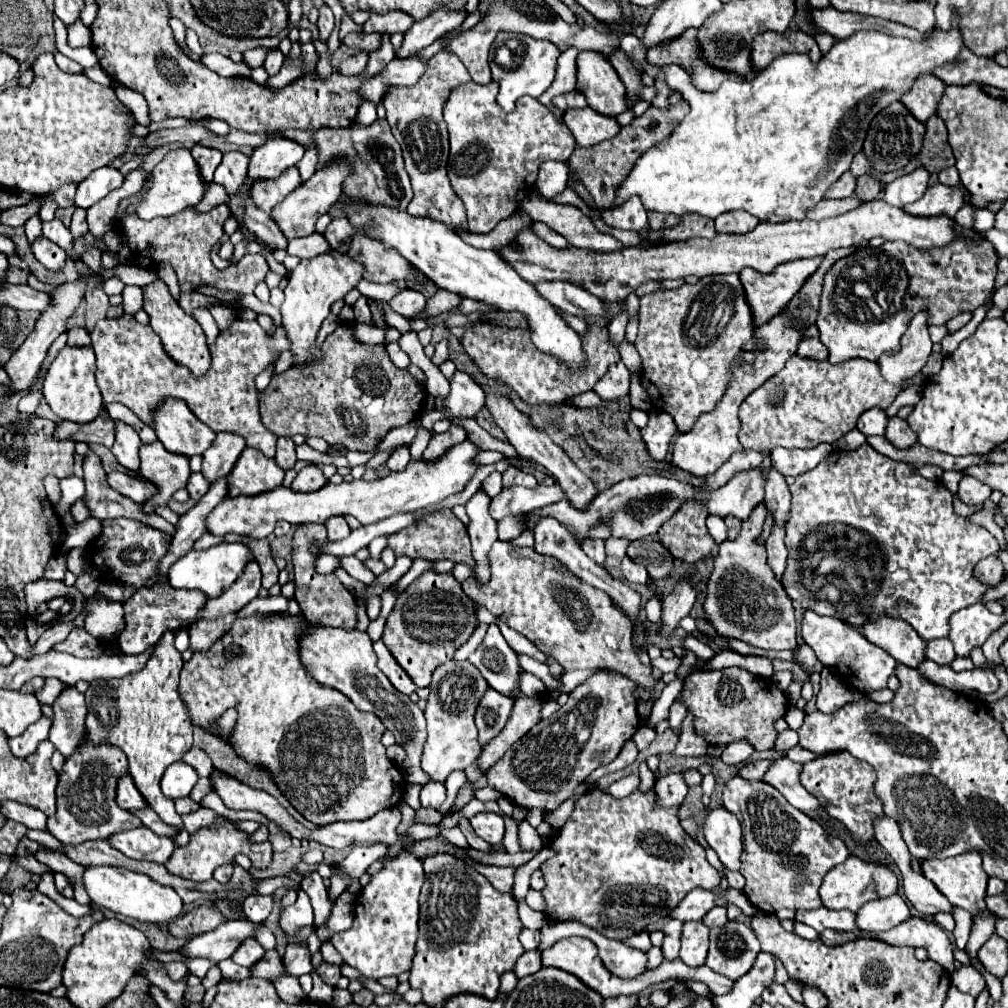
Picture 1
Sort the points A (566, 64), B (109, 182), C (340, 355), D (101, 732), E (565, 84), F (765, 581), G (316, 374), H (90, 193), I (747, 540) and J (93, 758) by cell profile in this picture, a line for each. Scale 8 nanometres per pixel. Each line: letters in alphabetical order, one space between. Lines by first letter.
A E
B H
C G
D
F I
J

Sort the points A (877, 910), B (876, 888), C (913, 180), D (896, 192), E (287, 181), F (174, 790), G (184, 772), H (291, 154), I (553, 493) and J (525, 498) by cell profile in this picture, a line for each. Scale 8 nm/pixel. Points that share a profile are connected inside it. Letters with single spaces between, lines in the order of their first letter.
A
B
C D
E
F G
H
I J

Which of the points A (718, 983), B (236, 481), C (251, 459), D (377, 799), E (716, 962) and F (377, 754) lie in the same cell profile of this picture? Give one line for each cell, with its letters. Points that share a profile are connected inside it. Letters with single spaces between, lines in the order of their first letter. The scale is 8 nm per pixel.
A
B C
D F
E

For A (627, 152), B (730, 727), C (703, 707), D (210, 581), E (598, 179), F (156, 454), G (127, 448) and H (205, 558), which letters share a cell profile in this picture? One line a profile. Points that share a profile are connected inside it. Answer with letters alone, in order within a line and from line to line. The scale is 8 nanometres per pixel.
A E
B C
D H
F
G

